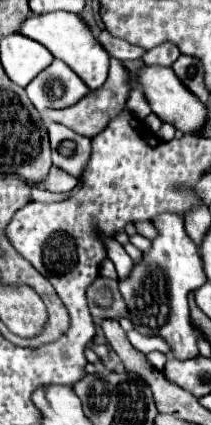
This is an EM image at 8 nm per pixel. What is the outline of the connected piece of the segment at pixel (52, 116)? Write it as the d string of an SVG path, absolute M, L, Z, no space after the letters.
M111 57L109 77L107 77L107 83L105 83L101 89L87 93L79 103L67 107L67 109L43 111L43 113L41 113L41 119L43 119L43 121L55 121L55 123L61 123L61 125L65 125L65 127L71 127L71 129L73 129L75 133L79 133L79 135L93 137L93 135L101 133L101 131L109 125L109 121L111 121L113 117L117 117L121 111L127 109L127 97L129 97L129 91L131 91L131 77L129 77L127 67L123 65L121 59Z

